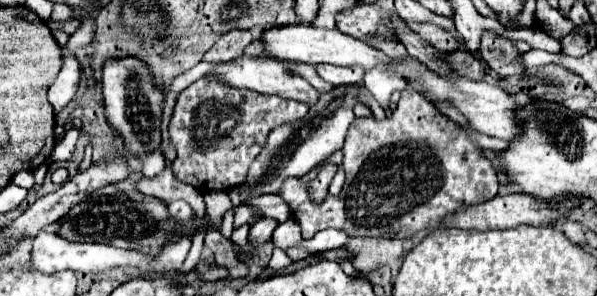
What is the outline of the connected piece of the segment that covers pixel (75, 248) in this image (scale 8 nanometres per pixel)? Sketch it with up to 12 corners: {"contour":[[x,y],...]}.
{"contour":[[39,231],[31,267],[105,273],[133,269],[169,275],[191,249],[189,235],[167,241],[161,253],[63,241]]}

